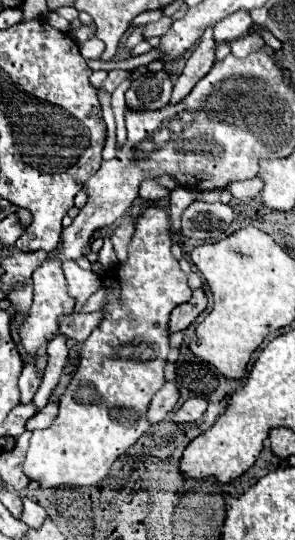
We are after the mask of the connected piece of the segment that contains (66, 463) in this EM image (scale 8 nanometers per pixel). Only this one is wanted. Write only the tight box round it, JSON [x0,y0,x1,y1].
[24,206,192,488]

